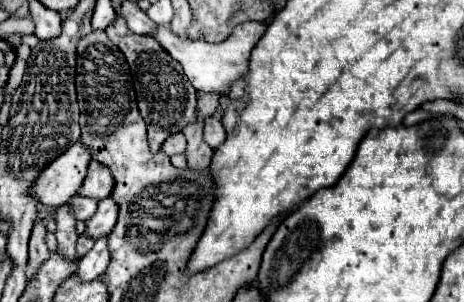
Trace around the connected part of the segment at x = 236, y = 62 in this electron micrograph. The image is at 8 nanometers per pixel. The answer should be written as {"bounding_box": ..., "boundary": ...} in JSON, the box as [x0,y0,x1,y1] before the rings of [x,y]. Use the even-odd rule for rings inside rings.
{"bounding_box":[150,22,268,96],"boundary":[[[244,22],[242,26],[234,28],[234,34],[230,34],[230,38],[226,38],[226,42],[220,44],[208,44],[204,40],[180,40],[170,26],[158,26],[158,30],[154,34],[150,34],[152,38],[156,38],[162,48],[182,64],[184,74],[190,78],[190,82],[194,84],[194,88],[198,92],[206,92],[206,94],[218,94],[218,96],[228,96],[230,86],[244,78],[248,74],[248,58],[252,48],[256,46],[256,42],[260,40],[260,36],[266,32],[266,24],[268,22]]]}

